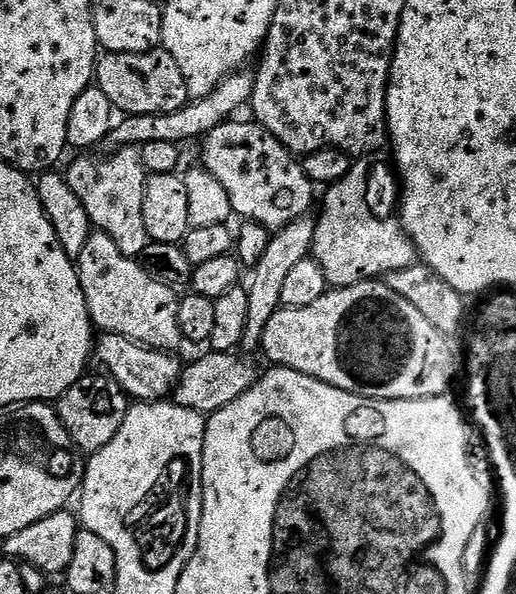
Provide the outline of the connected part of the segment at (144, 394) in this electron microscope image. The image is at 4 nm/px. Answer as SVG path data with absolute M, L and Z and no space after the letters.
M102 333L94 342L92 354L93 360L99 361L103 365L99 366L114 377L126 396L135 402L164 401L173 394L184 368L183 362L178 362L174 356L173 352L150 349L147 345L140 345L137 341L115 333Z

